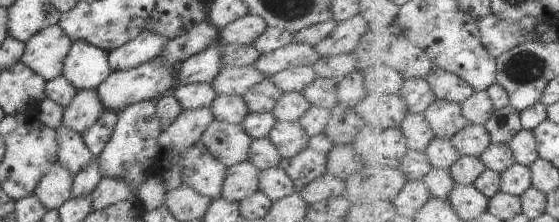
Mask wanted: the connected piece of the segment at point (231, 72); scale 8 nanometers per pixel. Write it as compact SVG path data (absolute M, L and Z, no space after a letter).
M245 66L242 68L223 68L214 77L211 85L217 95L239 96L252 86L262 82L265 79L262 72L258 72L254 66Z

